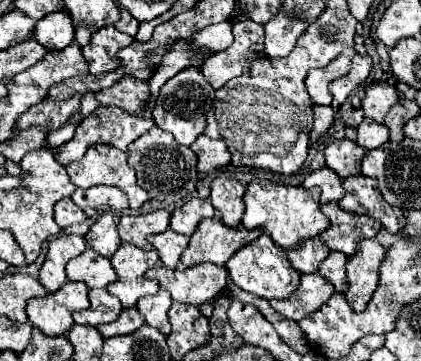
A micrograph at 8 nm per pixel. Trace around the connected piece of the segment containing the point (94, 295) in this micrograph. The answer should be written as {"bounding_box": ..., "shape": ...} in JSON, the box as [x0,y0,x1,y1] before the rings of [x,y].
{"bounding_box":[73,289,123,327],"shape":[[[91,289],[89,291],[89,301],[91,301],[89,309],[73,313],[75,323],[97,327],[101,323],[115,321],[121,315],[121,311],[123,311],[123,307],[117,301],[117,297],[109,295],[107,289]]]}

